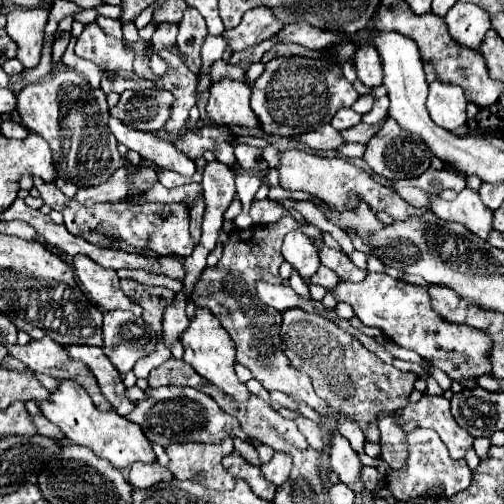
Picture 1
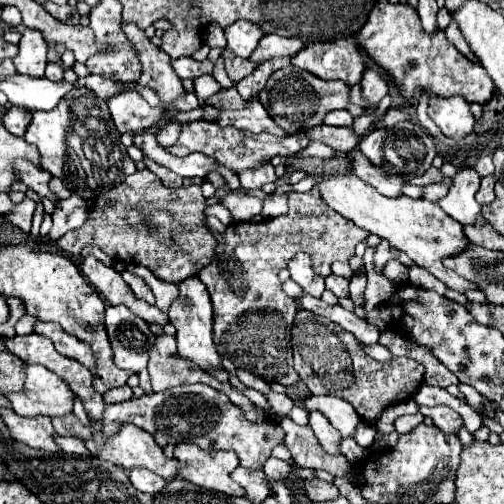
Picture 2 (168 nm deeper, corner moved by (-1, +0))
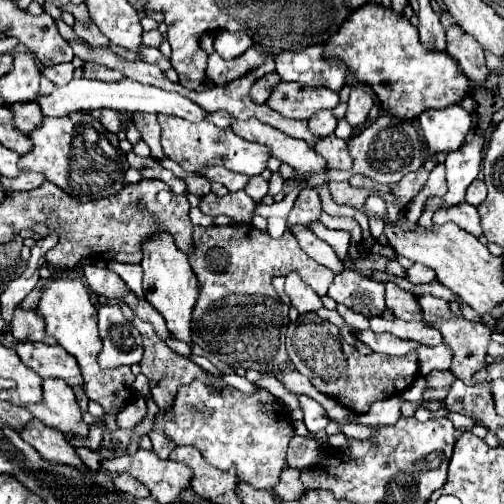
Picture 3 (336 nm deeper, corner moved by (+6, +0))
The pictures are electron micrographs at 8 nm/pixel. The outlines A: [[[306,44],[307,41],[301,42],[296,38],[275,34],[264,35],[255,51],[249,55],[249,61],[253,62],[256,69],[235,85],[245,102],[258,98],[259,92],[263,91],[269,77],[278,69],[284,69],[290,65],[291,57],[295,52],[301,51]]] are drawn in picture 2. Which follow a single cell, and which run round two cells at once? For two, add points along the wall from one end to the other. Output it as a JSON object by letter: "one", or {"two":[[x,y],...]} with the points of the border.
{"A":{"two":[[290,57],[271,57],[256,66]]}}

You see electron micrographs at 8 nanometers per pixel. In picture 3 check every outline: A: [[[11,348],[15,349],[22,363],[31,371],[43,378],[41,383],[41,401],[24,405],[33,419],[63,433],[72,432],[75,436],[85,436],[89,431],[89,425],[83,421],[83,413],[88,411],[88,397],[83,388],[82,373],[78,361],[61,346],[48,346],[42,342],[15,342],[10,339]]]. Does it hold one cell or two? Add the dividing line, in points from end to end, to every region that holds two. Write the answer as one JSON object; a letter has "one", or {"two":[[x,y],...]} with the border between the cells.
{"A":{"two":[[43,378],[52,377],[63,380],[72,389],[82,413]]}}

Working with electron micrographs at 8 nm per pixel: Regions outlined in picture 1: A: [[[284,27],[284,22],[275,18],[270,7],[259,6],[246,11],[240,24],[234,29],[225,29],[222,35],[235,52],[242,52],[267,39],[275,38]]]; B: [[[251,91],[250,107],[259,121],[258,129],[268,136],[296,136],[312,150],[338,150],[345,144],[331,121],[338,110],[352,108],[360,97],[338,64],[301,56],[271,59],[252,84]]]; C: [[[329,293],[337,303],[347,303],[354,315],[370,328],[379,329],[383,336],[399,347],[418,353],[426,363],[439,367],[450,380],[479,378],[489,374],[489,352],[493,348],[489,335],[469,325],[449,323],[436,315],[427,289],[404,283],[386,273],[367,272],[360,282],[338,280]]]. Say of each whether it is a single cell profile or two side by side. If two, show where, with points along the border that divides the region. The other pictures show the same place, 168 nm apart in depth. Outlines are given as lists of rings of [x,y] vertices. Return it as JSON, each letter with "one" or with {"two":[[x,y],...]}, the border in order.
{"A":"one","B":{"two":[[330,124],[326,123],[315,130],[307,131],[297,136]]},"C":"one"}

